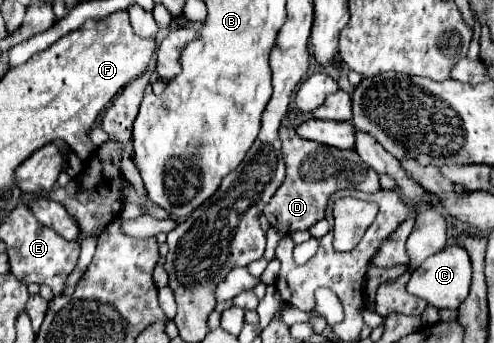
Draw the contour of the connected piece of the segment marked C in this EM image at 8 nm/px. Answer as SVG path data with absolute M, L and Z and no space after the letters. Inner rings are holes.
M445 247L443 251L425 259L411 275L407 291L425 299L433 307L459 307L469 295L471 285L471 259L463 247Z

